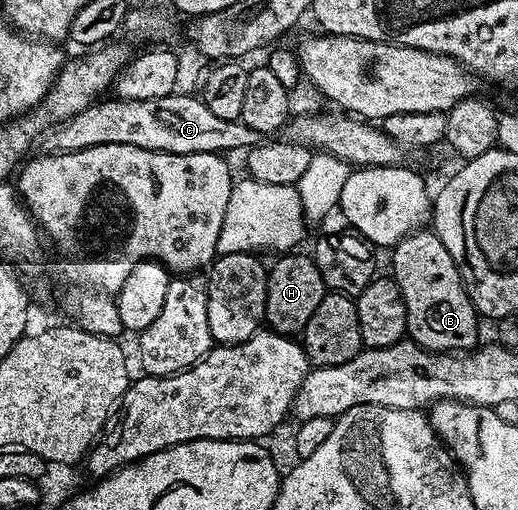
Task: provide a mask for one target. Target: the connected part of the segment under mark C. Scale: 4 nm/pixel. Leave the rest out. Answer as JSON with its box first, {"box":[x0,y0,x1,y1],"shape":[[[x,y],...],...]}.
{"box":[46,93,261,155],"shape":[[[176,93],[169,97],[153,97],[149,101],[106,98],[86,107],[77,117],[59,124],[46,136],[46,150],[80,151],[93,145],[137,145],[150,151],[164,151],[174,155],[189,153],[228,153],[255,147],[261,142],[257,129],[249,129],[243,120],[217,117],[202,98]]]}

